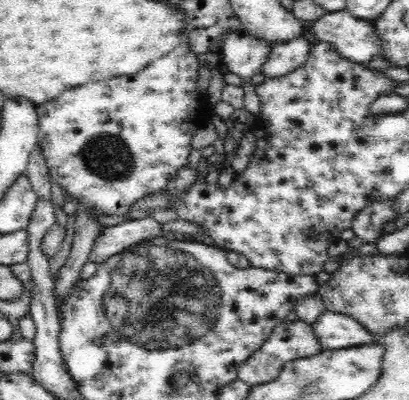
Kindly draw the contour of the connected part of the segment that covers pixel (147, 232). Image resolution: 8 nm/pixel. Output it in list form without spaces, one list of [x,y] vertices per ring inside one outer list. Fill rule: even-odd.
[[[153,217],[124,220],[103,230],[103,234],[95,240],[89,259],[100,263],[108,256],[121,252],[133,244],[163,236],[165,236],[163,224]]]

